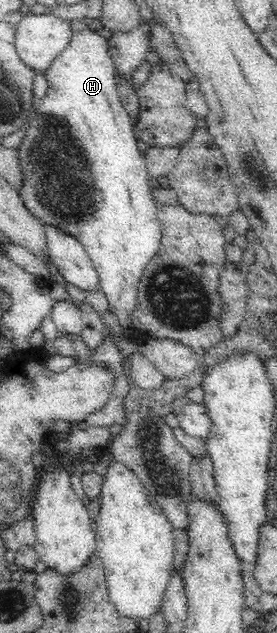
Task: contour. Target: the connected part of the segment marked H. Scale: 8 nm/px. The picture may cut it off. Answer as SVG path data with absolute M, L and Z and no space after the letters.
M90 28L80 31L72 31L69 37L67 46L60 52L55 60L52 61L50 67L45 71L45 78L48 84L48 89L42 99L42 103L34 111L32 121L27 125L24 141L18 147L18 162L23 176L23 183L20 189L16 189L20 198L23 200L24 206L39 220L42 224L54 225L58 229L76 237L78 241L84 246L86 253L94 262L97 277L102 291L108 299L109 309L117 315L120 325L122 326L122 334L132 338L129 330L134 328L132 326L130 315L135 308L136 296L138 290L138 283L142 279L142 273L147 266L147 263L152 259L152 256L157 252L161 241L161 223L158 220L157 208L152 200L152 188L150 186L149 174L147 171L147 164L144 160L143 153L138 151L138 139L134 134L134 126L130 114L122 106L120 101L120 94L116 89L116 75L117 69L115 61L110 55L108 49L108 40L97 31Z

